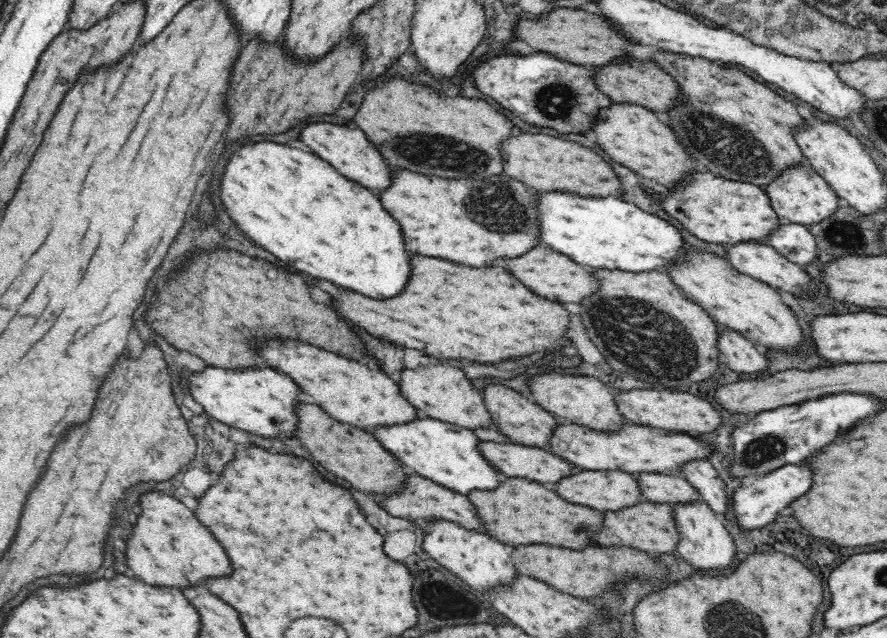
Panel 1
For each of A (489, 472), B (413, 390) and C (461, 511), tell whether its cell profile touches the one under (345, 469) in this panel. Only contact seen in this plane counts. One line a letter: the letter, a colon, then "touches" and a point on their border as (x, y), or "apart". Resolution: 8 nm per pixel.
A: touches (391, 453)
B: apart
C: touches (398, 493)

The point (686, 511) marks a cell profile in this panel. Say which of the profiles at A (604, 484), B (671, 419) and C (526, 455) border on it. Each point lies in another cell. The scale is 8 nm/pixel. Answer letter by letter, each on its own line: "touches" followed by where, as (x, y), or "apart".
A: apart
B: apart
C: apart

